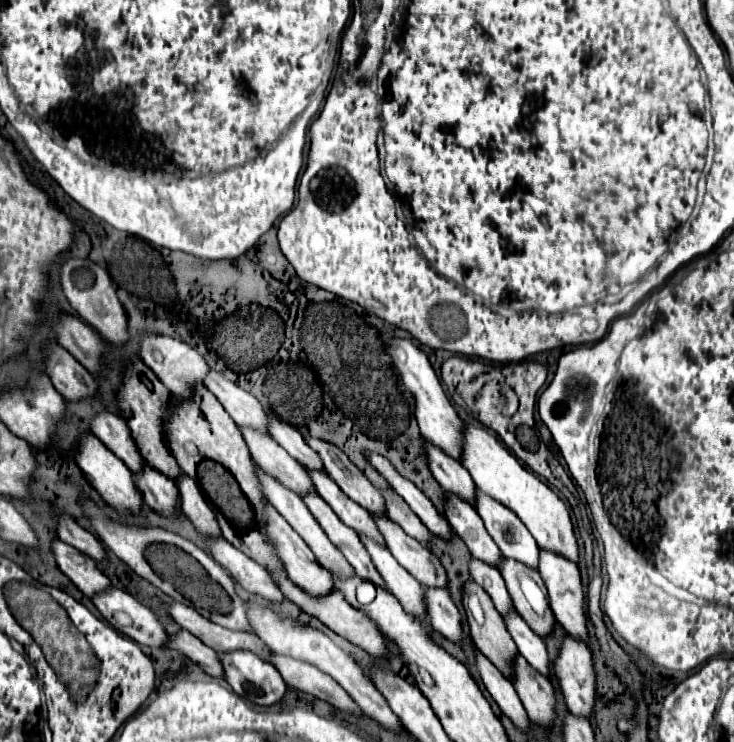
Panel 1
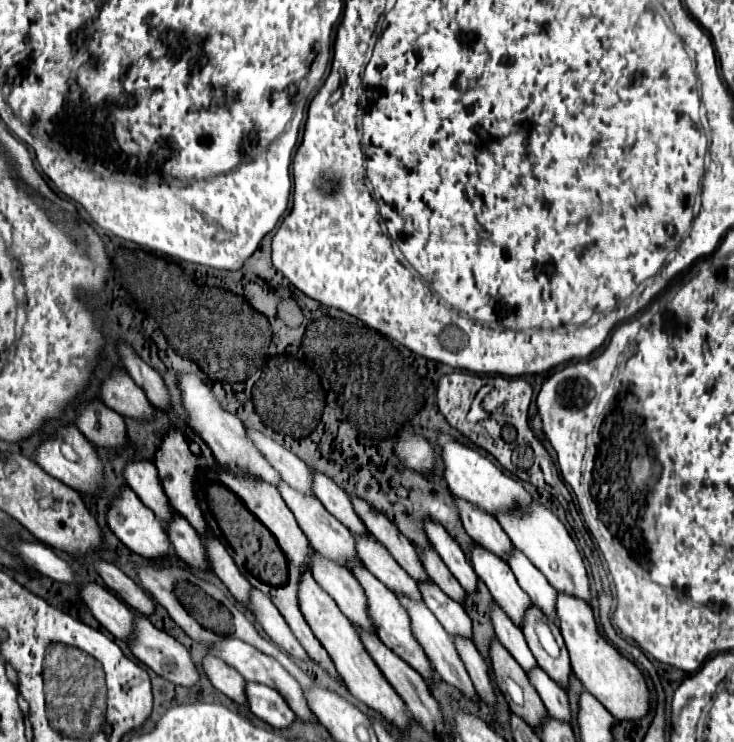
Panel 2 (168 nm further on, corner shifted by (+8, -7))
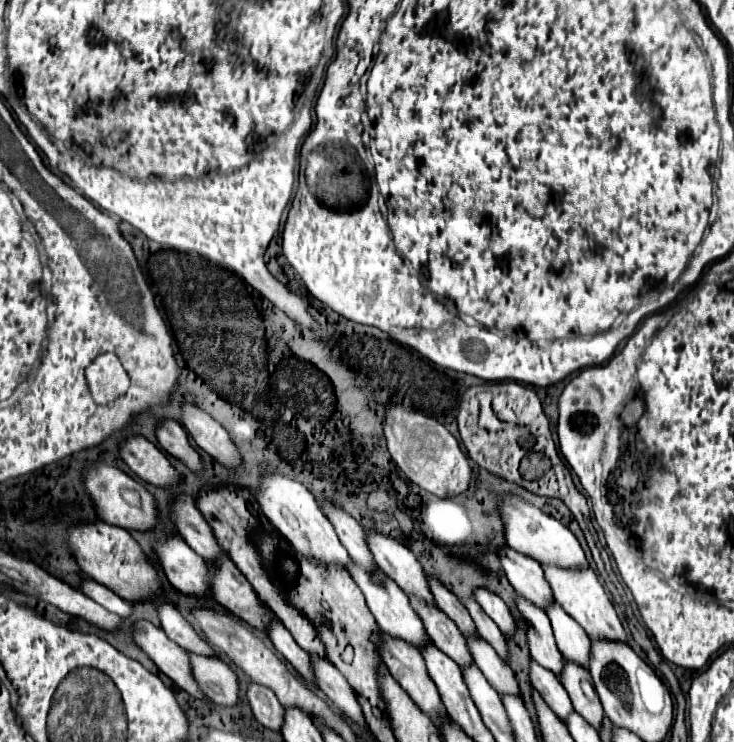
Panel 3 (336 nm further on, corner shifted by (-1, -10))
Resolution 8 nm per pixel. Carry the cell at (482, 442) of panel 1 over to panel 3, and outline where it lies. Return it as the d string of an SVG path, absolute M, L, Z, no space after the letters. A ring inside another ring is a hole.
M557 566L553 568L543 568L545 570L545 578L553 588L555 600L561 604L561 608L577 622L581 624L581 628L587 632L589 638L593 640L607 640L607 642L623 642L627 644L627 636L623 630L623 624L611 604L611 600L607 598L603 586L599 584L595 572L591 568L587 570L561 570Z

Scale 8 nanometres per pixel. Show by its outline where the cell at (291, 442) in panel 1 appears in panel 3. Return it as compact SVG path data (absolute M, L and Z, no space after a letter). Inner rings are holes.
M369 530L367 534L369 534L369 546L373 550L373 556L377 558L377 564L383 568L383 572L389 574L389 578L397 582L397 586L401 586L401 590L409 598L413 596L425 602L429 608L435 608L437 604L429 590L427 576L423 574L423 568L413 556L413 552L403 544L399 544L397 540L385 538L383 534L373 534Z

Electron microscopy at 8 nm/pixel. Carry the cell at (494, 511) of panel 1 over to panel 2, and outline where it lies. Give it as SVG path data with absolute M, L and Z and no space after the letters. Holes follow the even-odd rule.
M512 547L506 555L506 563L510 565L512 573L516 575L518 585L522 587L524 593L528 593L528 597L550 617L556 619L556 615L552 615L554 611L554 599L556 599L556 591L554 587L548 583L548 579L530 563L530 559L518 549Z

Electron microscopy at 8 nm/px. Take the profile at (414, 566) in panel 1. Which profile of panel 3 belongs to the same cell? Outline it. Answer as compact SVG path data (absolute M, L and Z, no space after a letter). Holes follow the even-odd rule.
M467 638L473 660L477 668L485 674L489 684L499 692L499 694L511 694L511 696L521 696L519 682L509 668L509 664L497 656L497 652L483 642L483 638Z

